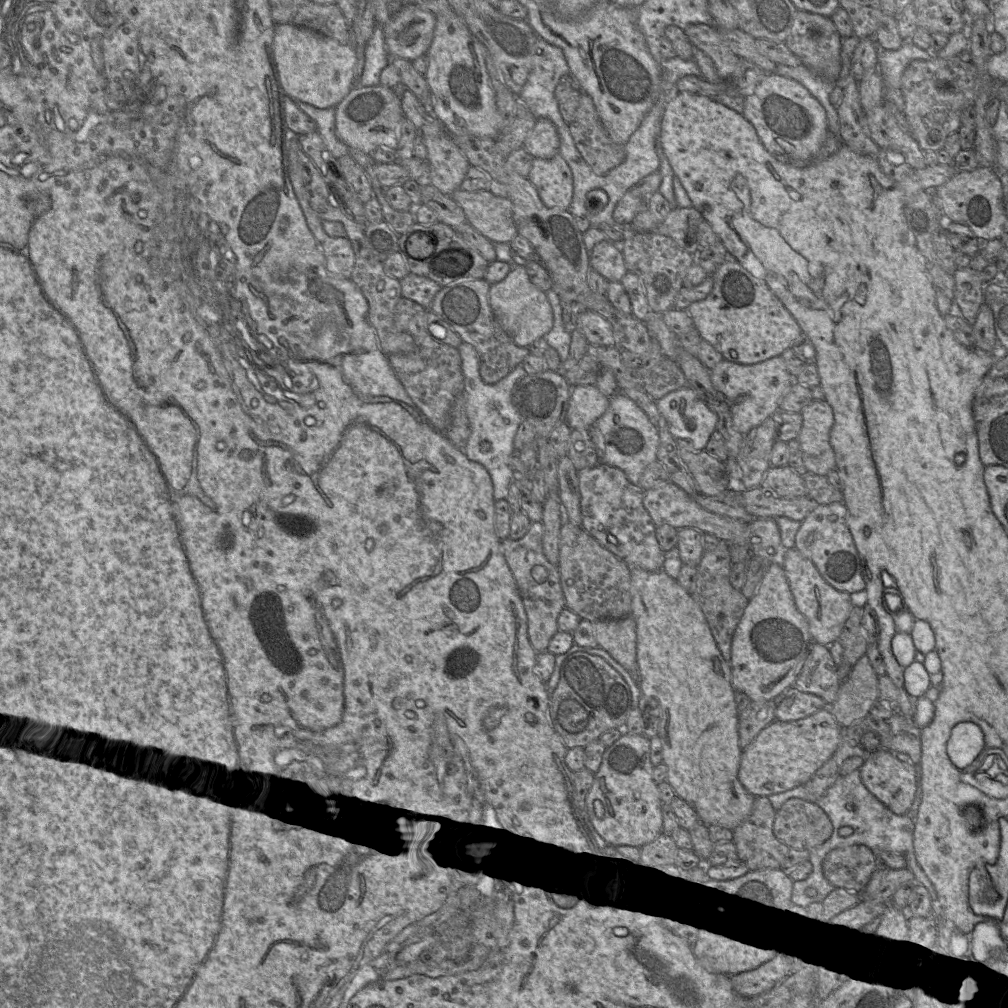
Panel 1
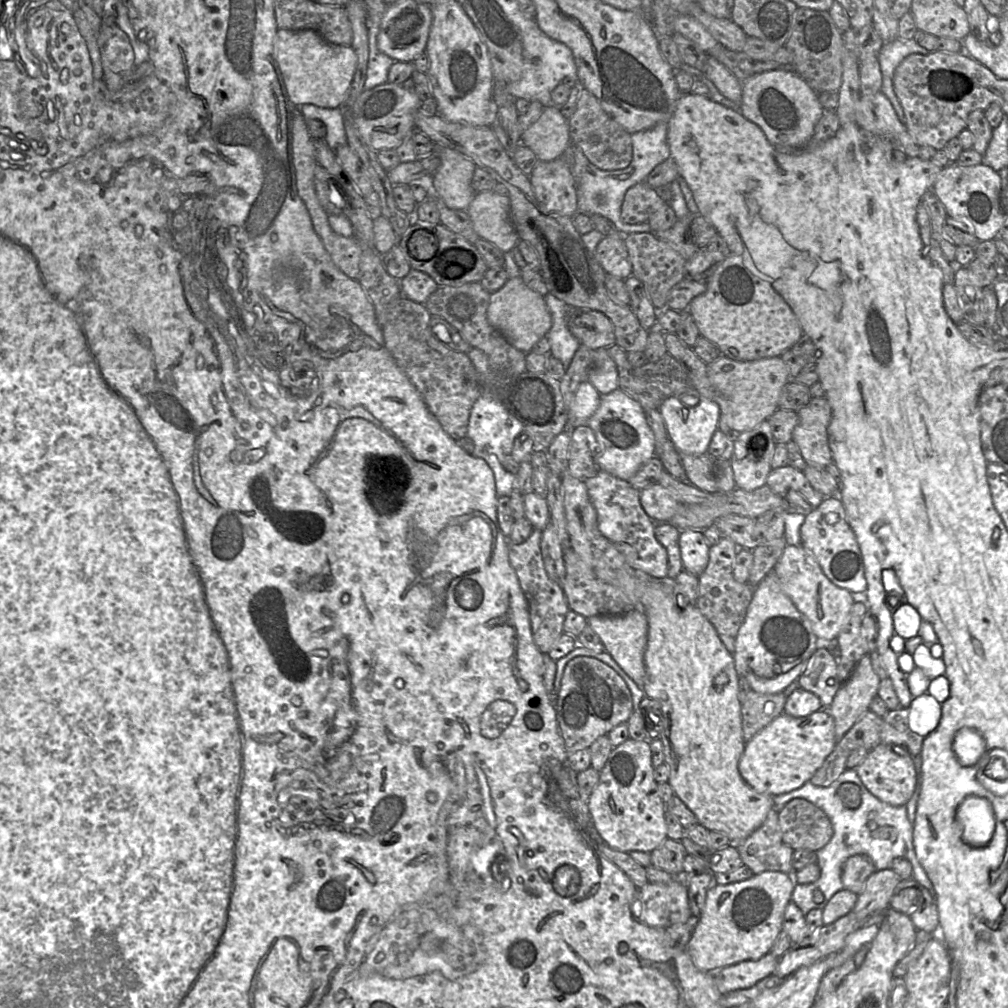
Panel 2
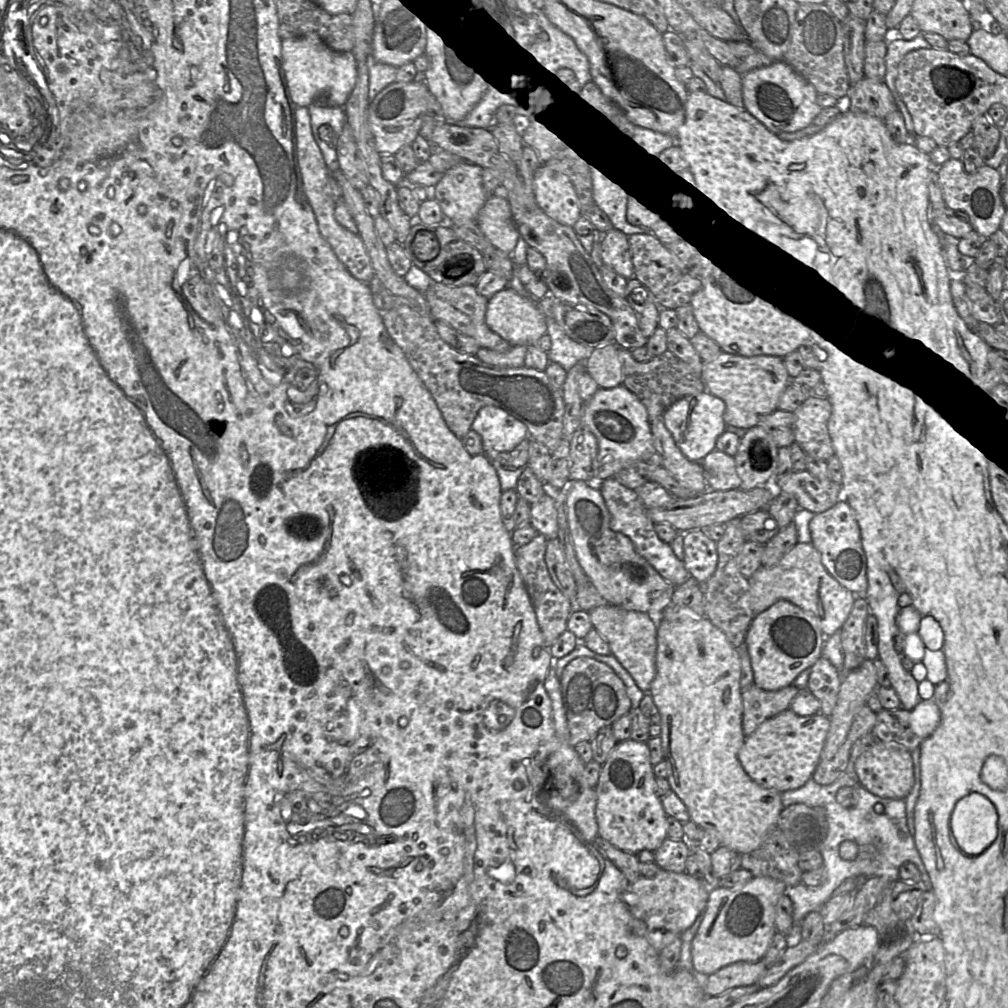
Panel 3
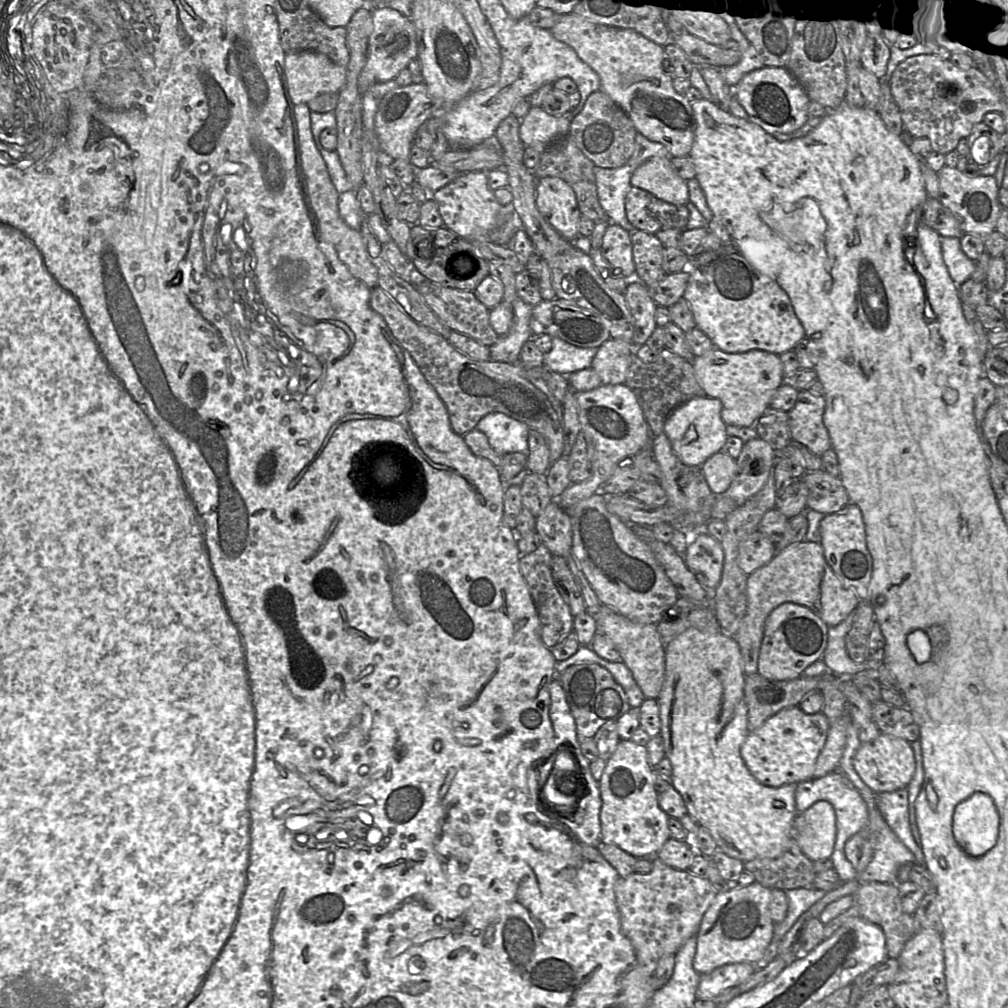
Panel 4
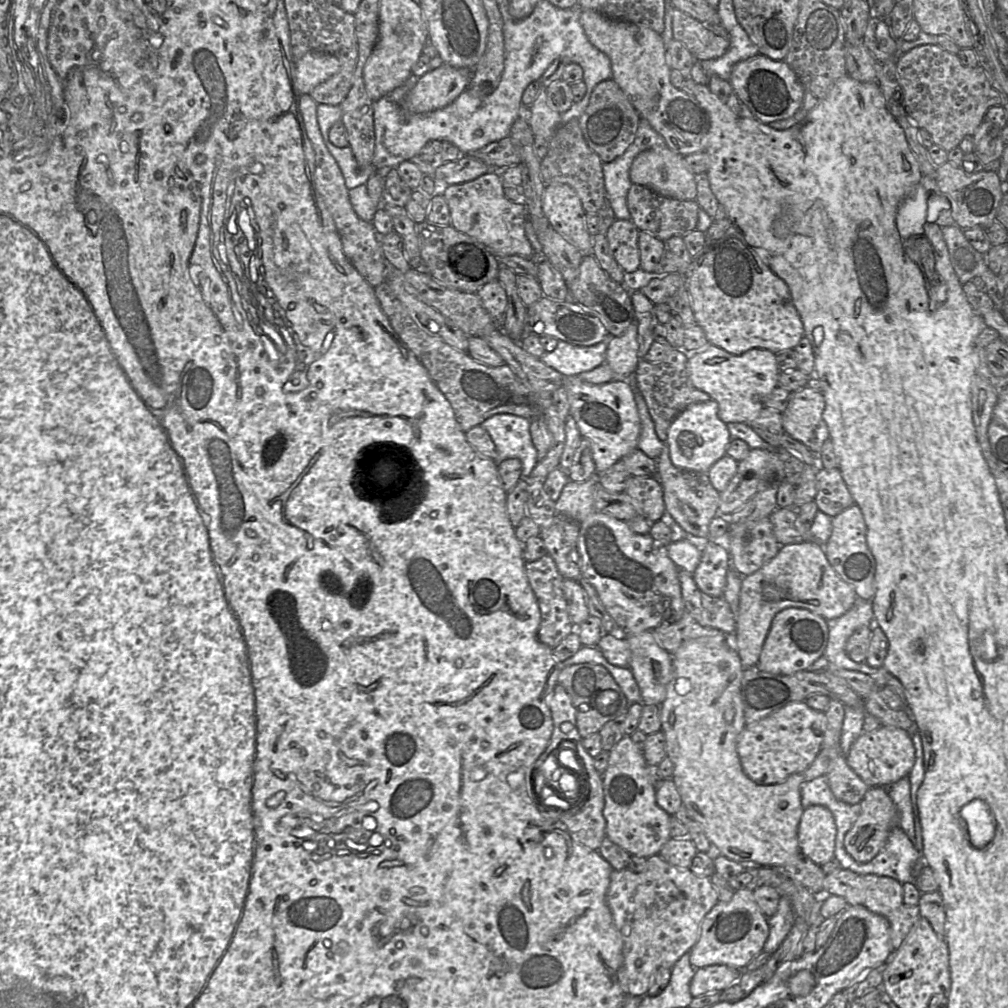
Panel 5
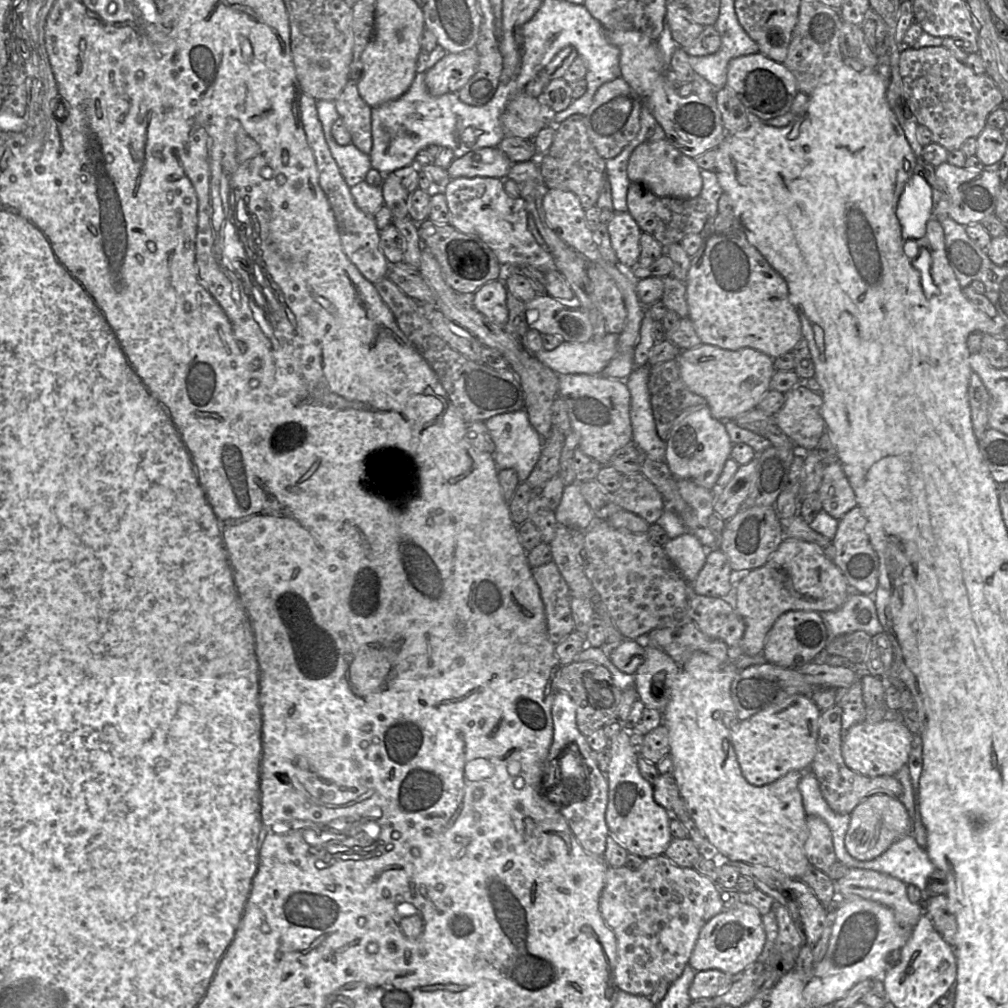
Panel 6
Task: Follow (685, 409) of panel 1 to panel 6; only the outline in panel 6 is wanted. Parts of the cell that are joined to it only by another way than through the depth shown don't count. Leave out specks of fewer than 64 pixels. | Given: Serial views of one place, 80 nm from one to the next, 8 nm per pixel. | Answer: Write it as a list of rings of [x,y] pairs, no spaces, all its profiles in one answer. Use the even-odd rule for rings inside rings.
[[[706,405],[688,409],[678,416],[666,441],[666,464],[677,479],[686,479],[709,490],[717,490],[716,483],[725,462],[730,458],[733,443],[724,421],[715,419]]]

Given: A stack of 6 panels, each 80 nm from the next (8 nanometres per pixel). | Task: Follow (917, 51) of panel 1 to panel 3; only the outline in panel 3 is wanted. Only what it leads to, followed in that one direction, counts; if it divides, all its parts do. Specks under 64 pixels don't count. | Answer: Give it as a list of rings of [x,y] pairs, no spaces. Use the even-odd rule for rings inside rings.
[[[889,29],[887,30],[886,41],[888,43],[883,82],[891,93],[897,93],[894,83],[897,76],[897,67],[901,59],[912,50],[931,47],[922,35],[918,35],[913,40],[904,40],[897,33],[891,33]]]

